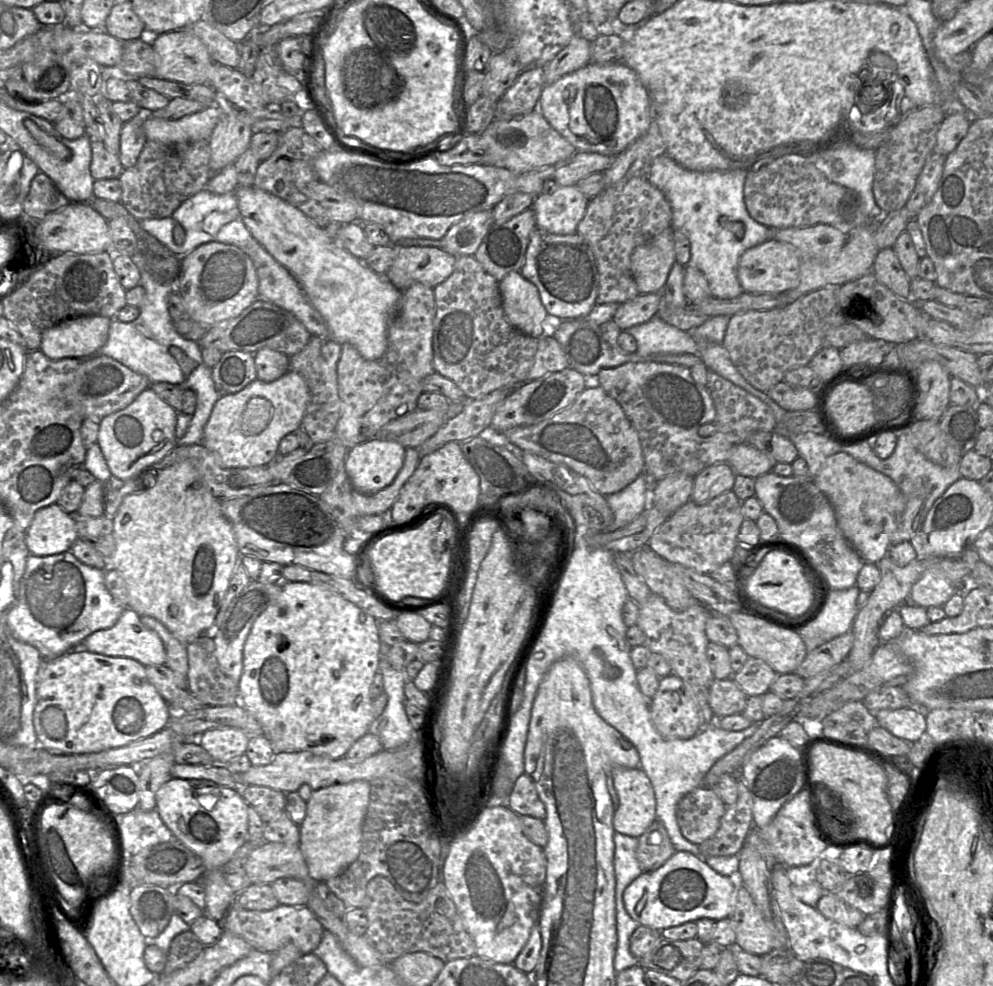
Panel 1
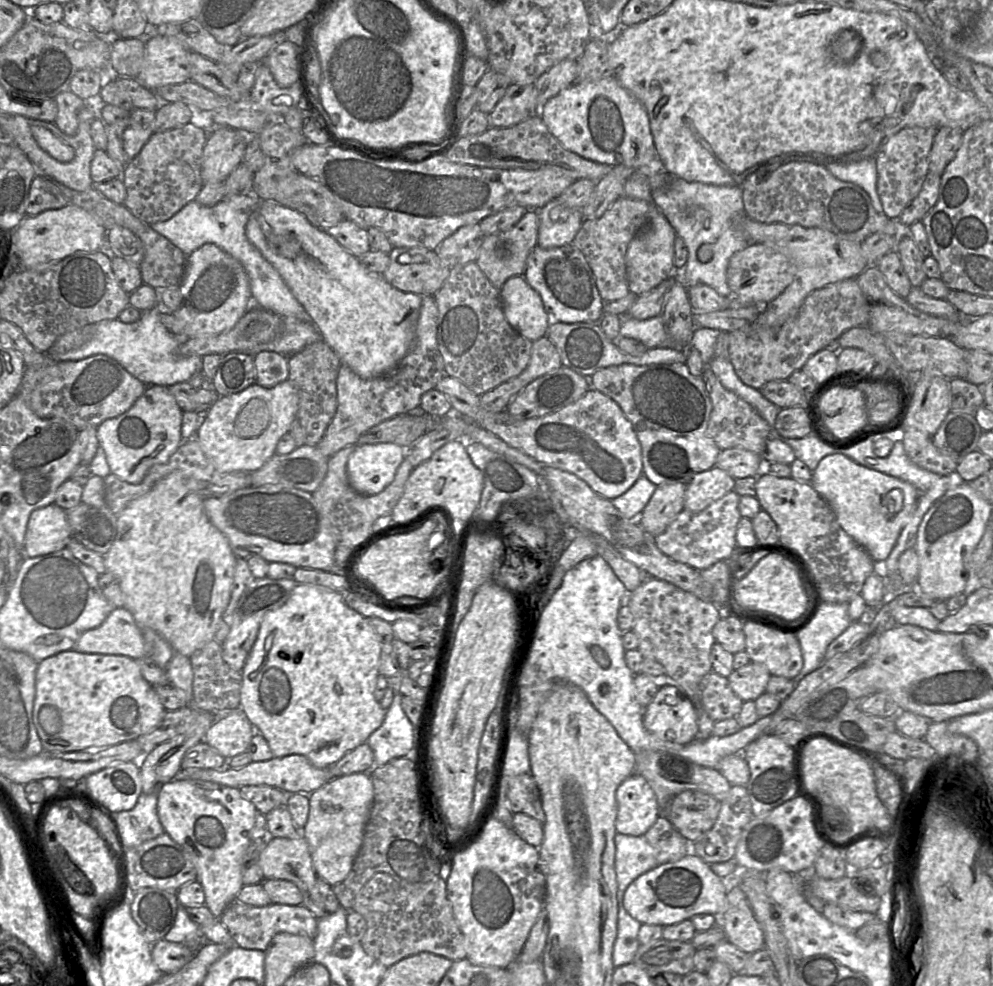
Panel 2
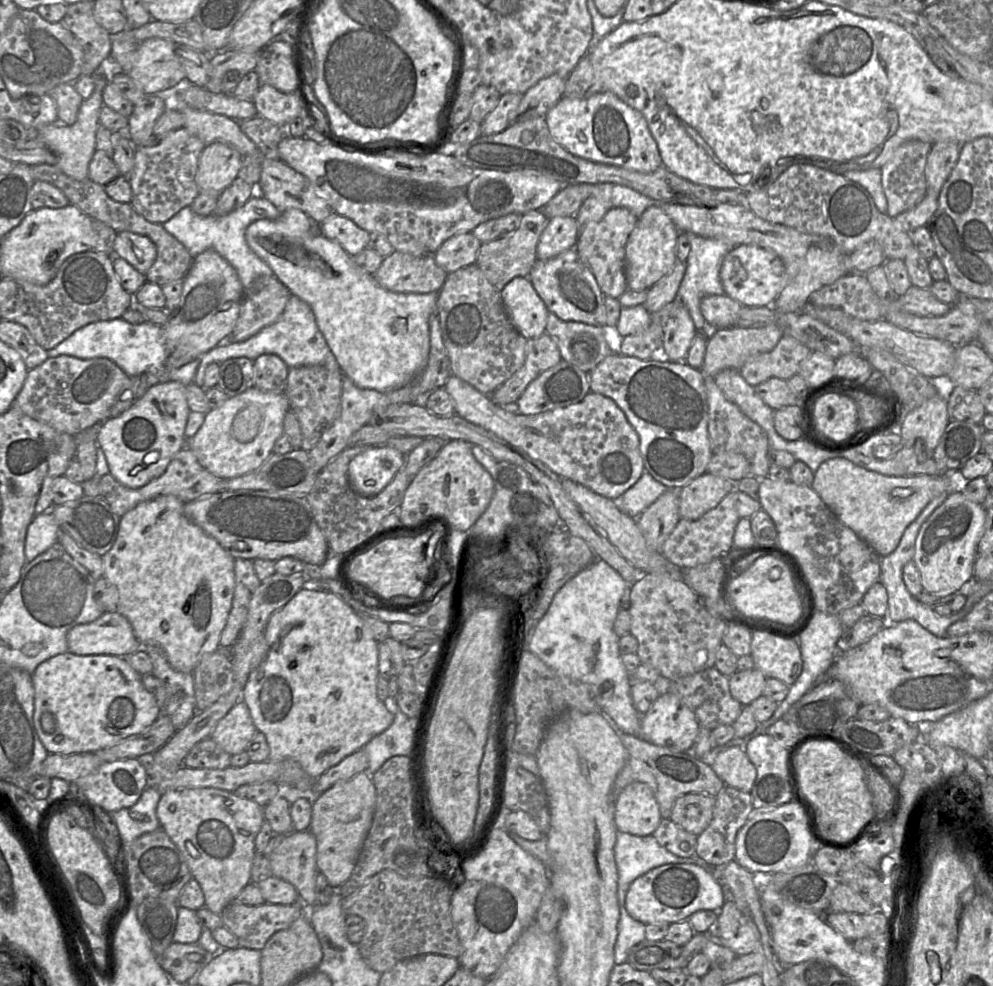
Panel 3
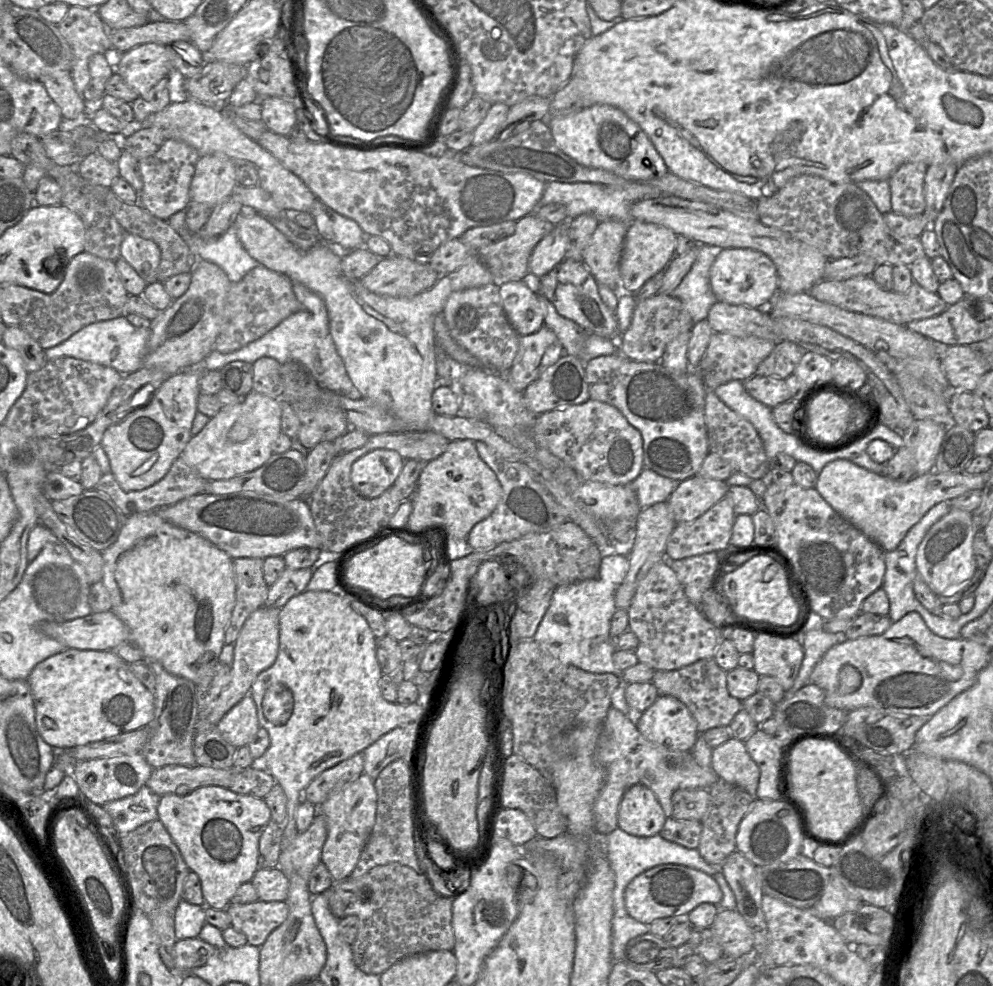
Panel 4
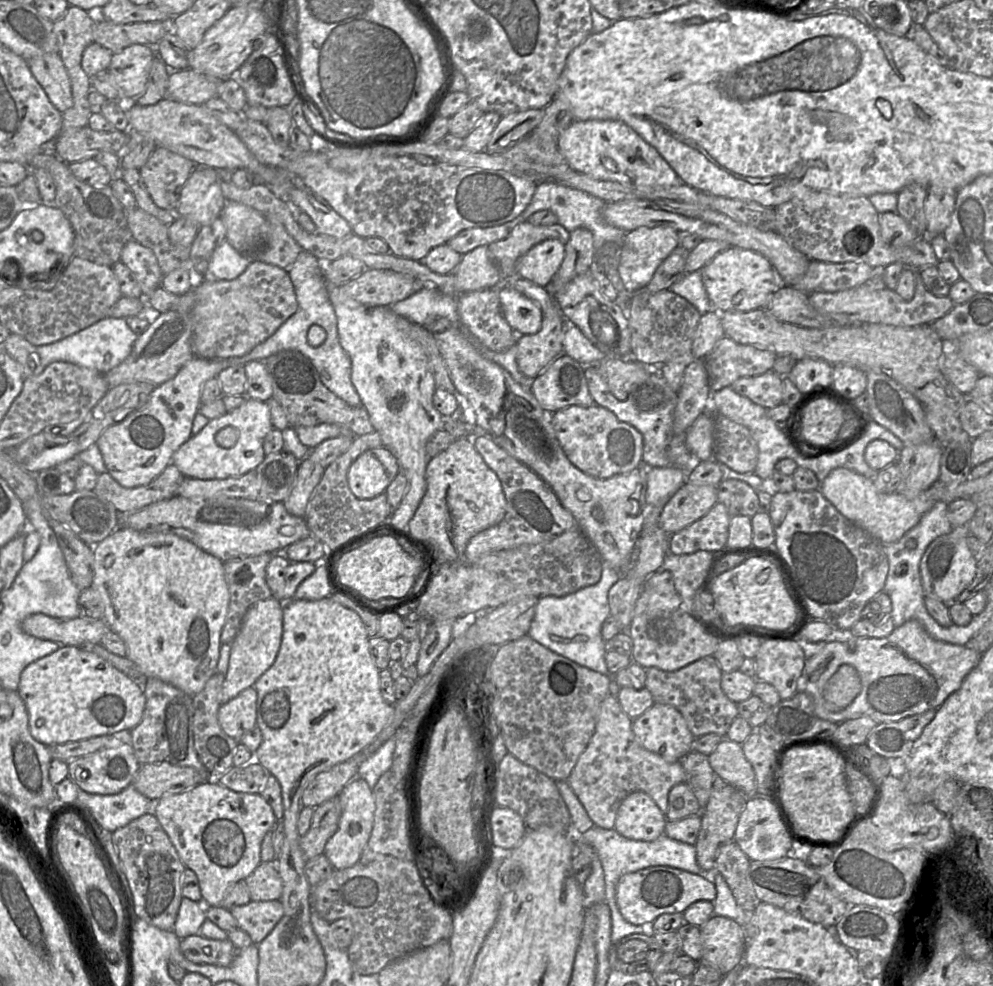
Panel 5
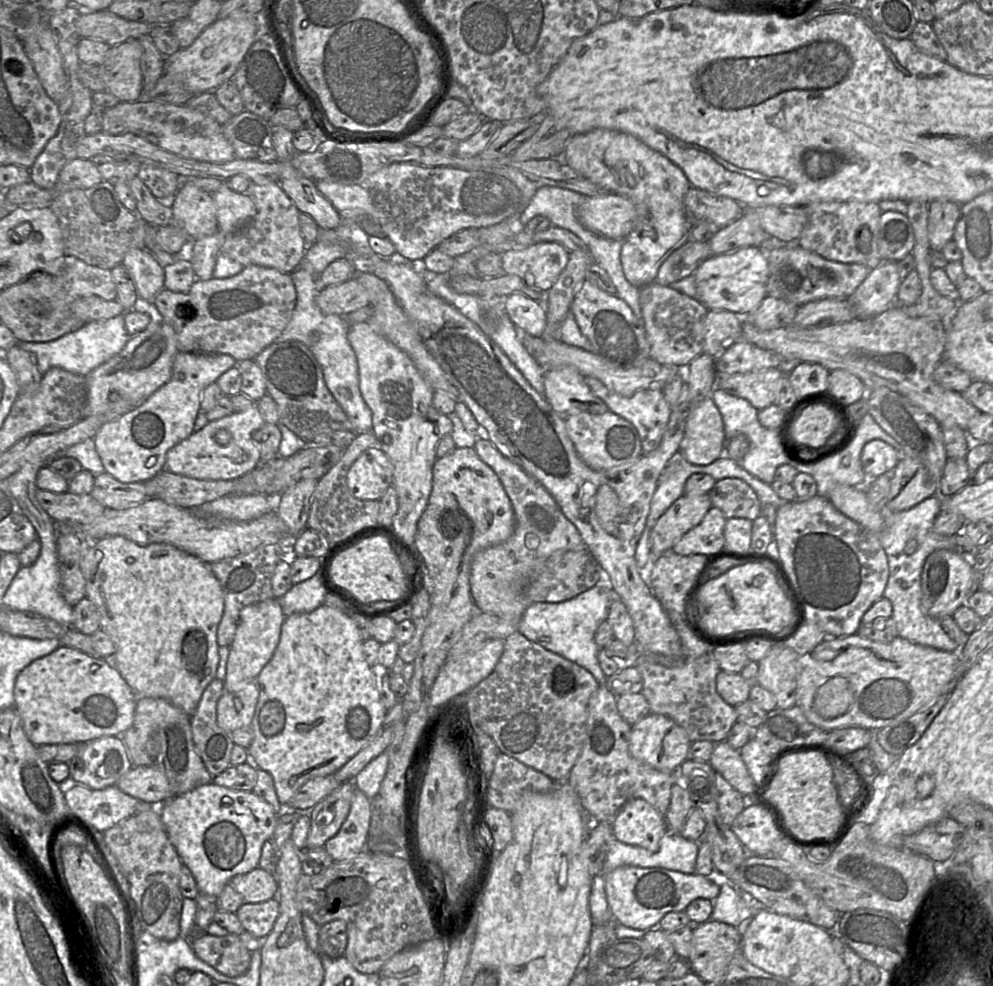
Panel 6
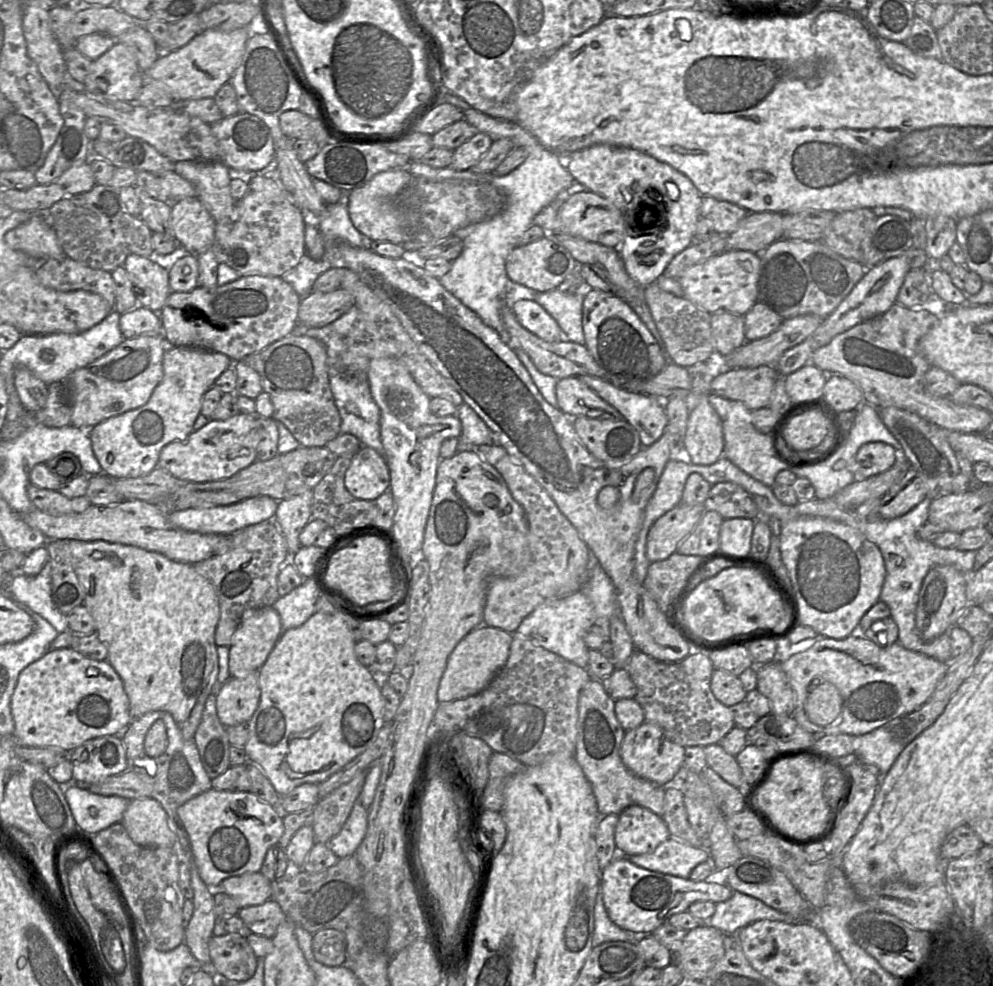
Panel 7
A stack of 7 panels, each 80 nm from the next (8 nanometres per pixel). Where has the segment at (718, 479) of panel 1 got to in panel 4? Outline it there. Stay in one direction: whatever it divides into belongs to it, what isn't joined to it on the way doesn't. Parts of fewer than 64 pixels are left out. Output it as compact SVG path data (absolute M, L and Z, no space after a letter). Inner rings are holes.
M698 475L680 482L666 501L674 521L693 521L722 500L729 490L726 481Z

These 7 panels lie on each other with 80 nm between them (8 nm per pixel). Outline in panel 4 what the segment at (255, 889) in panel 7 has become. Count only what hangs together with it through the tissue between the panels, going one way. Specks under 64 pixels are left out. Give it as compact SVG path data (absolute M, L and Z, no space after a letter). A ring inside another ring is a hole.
M260 867L250 881L259 900L265 902L286 901L289 895L289 879L278 867Z

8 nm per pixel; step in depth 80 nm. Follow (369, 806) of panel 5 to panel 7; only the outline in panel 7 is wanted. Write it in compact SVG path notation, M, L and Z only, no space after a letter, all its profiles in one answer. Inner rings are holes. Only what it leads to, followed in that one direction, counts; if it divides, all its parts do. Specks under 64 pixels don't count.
M357 800L341 831L327 843L339 858L354 855L365 837L368 826L368 809Z

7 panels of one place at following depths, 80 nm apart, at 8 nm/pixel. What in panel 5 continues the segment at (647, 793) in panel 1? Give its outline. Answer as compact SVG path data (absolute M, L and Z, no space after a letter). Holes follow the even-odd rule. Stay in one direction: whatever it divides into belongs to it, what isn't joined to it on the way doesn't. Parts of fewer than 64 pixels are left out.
M644 792L630 793L621 802L614 829L623 837L651 842L664 835L667 817Z

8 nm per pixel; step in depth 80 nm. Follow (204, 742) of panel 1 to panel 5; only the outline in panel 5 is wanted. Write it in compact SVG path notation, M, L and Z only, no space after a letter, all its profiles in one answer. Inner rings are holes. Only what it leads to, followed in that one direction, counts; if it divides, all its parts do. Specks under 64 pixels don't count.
M251 686L240 692L235 698L220 705L218 710L218 722L223 731L239 741L248 731L257 726L257 691Z

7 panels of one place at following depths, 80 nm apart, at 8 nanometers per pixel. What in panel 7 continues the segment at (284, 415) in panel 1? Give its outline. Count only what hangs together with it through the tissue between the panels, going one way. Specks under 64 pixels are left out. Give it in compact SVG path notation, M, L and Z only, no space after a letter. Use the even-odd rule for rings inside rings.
M240 412L227 420L210 420L184 440L165 445L160 452L157 467L187 482L203 483L229 478L257 461L258 437L254 427L258 417L257 414Z

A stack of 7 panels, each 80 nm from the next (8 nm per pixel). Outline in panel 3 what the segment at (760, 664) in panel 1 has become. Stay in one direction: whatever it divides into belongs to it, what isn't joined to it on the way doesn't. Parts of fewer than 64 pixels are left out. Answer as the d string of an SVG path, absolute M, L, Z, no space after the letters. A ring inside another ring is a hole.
M756 668L737 670L729 678L730 693L743 706L750 705L755 699L763 695L766 677Z

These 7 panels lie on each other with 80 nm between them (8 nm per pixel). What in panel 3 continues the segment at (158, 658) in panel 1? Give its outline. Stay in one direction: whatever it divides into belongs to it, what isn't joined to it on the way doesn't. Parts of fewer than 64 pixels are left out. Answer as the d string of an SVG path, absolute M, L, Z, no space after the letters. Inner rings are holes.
M117 611L104 612L92 622L75 625L67 632L66 641L67 650L77 655L104 654L125 656L142 647L129 621Z

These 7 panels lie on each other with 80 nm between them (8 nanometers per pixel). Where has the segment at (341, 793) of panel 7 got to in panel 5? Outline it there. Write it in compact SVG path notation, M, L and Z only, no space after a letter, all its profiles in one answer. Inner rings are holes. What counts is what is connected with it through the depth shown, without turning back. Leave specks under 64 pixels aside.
M338 797L314 808L310 829L299 840L306 861L324 853L327 841L338 829L340 816L341 806Z

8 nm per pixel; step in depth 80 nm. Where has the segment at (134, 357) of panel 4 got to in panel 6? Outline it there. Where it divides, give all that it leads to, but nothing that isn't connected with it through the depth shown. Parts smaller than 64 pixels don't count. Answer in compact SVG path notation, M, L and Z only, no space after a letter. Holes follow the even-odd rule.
M123 315L108 319L95 320L85 323L76 331L67 333L48 342L18 342L24 350L33 353L37 359L37 366L41 374L52 367L59 367L66 371L86 376L100 364L118 354L130 335L127 333Z

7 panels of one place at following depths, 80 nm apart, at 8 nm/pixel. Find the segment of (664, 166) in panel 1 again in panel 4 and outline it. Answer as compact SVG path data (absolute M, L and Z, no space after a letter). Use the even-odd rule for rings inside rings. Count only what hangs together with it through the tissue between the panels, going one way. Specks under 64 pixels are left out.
M696 245L698 255L693 266L672 292L683 303L694 323L706 319L710 308L717 302L709 275L718 252L723 249L711 245Z

